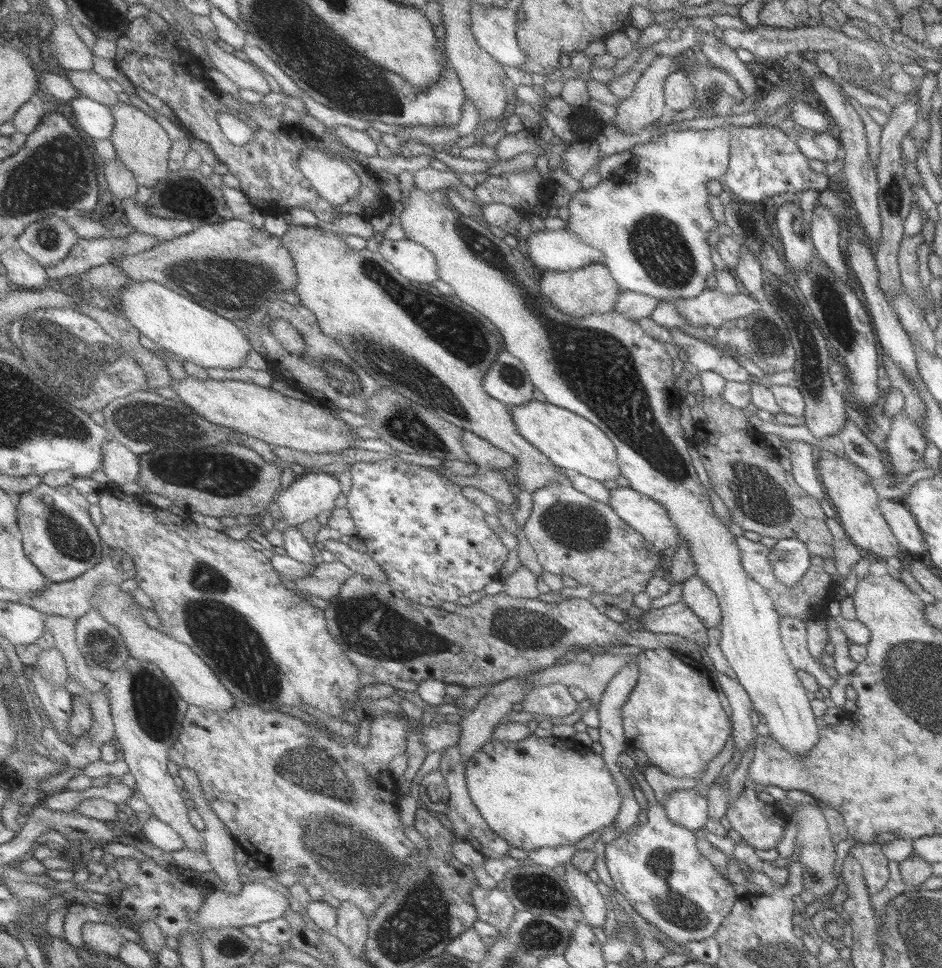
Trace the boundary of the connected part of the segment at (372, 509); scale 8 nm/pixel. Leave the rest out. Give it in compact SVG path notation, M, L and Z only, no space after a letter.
M388 456L385 460L380 460L379 462L358 462L350 467L352 488L351 493L346 496L348 499L346 507L357 528L357 534L355 536L363 540L367 547L366 554L369 554L375 562L381 565L383 571L385 571L385 575L387 575L388 583L395 590L403 593L409 600L431 608L443 606L445 602L458 604L457 600L463 598L463 596L476 598L476 592L483 590L487 584L491 584L491 582L495 582L500 578L501 568L503 568L503 564L505 564L505 560L509 556L509 550L501 542L501 536L489 528L489 524L485 520L485 512L477 504L473 504L471 500L467 500L463 496L463 490L461 490L462 487L459 484L453 483L450 479L443 477L442 474L438 473L436 468L437 466L431 468L407 464L405 461L398 460L393 456Z

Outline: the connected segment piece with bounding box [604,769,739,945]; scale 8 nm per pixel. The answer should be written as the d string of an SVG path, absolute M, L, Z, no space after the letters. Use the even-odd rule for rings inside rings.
M635 769L632 776L647 800L647 822L635 825L623 836L606 837L604 859L613 882L612 890L619 892L641 918L678 945L714 937L721 921L732 910L733 903L739 896L735 895L731 882L718 873L710 860L698 853L693 831L673 824L665 816L662 803L655 801L642 772Z

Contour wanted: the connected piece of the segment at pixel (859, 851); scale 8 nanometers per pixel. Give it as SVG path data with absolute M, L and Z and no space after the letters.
M875 844L853 845L848 853L860 862L864 883L869 895L879 892L885 886L888 877L888 859L883 855L881 846Z

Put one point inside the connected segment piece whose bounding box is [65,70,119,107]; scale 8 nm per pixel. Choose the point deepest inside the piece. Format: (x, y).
(91, 85)

